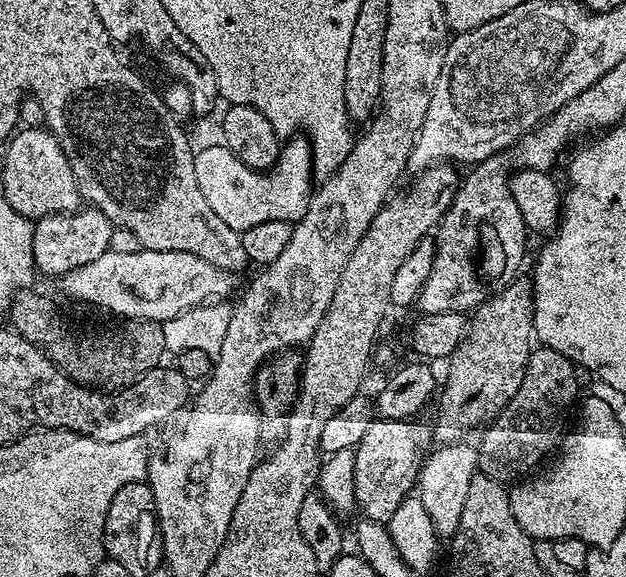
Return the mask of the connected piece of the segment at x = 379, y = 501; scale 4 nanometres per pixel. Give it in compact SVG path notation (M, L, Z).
M373 420L355 448L354 495L359 512L369 521L387 523L398 507L417 488L422 452L411 420Z

